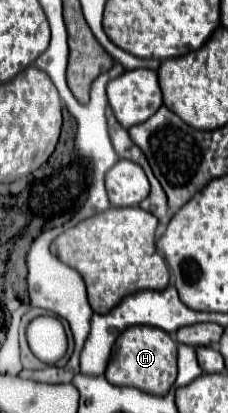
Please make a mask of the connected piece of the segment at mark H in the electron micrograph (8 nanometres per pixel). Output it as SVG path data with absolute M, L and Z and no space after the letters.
M134 325L120 333L114 357L108 363L106 379L114 385L128 385L150 395L166 395L176 381L176 347L178 343L158 327Z

